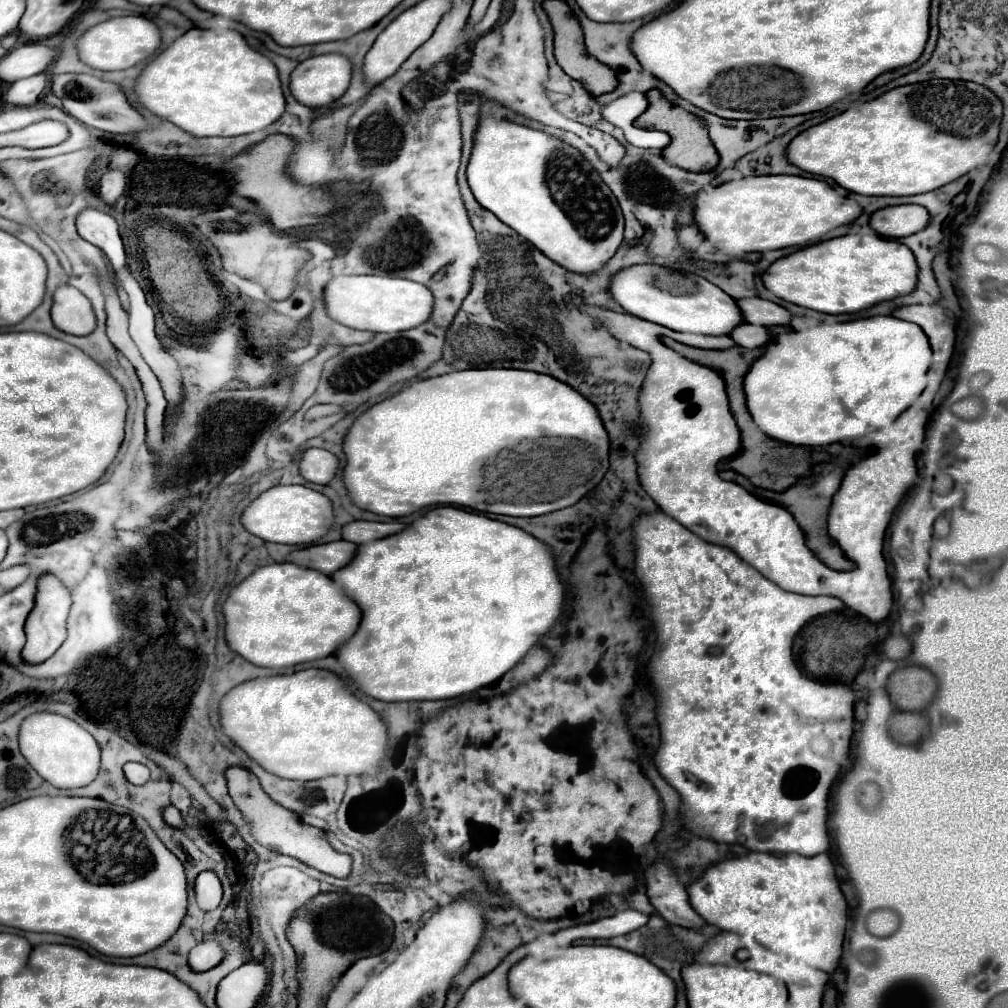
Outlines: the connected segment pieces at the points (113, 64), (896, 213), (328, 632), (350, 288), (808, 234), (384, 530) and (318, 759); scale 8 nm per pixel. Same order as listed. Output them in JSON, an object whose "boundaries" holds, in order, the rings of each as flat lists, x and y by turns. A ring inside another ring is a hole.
{"boundaries":[[[127,15,113,17,95,27,91,27,77,43,77,51,83,63,101,71,121,71,135,67,151,57,155,57,161,49,161,29,143,15]],[[897,205,887,207,871,217,871,227,883,237,903,239,907,235,915,235,915,231,923,231,931,223,931,215,925,207,919,205]],[[273,563,255,569,245,581,241,581,235,589,231,589,229,599,223,603,223,615,225,615,225,639,229,647,247,661,251,661,253,665,269,669,295,667,299,663,309,663,335,655,341,643,345,643,347,639,351,639,351,635,355,635,353,631,359,627,361,619,357,603,345,597,345,591,343,587,339,587,339,583,335,583,325,573,299,567,295,563]],[[349,275,333,279,325,287,325,307,331,319,351,329,391,333,391,331,405,331,411,327,419,327,423,321,427,321,431,317,433,295,429,287,399,277]],[[763,175,743,177,723,183,715,189,705,187,697,195,695,221,705,239,725,255,763,253,787,247,807,247,821,235,853,223,863,207,839,195,829,183,795,175],[781,243,781,245,779,245]],[[353,521,343,527,343,539,351,543,369,543,373,539,383,539,387,535,395,535,403,531,407,525,401,521,373,523,373,521]],[[305,669,293,675,241,683,221,699,219,715,227,735,265,771,283,779,313,781,331,775,375,775,389,751,389,733,383,719,365,701,357,699,333,671,325,669,319,669,313,675,311,669]]]}

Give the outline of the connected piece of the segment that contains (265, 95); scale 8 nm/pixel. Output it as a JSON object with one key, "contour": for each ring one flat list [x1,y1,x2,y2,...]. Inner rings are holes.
{"contour":[[189,29,185,35,175,39,173,45,163,49,139,75,135,93,143,107,151,113,175,123,183,131,197,137,233,137,245,135,269,127,285,113,285,95,279,81,279,71,271,59,251,49,245,37,237,31,211,31,211,29]]}

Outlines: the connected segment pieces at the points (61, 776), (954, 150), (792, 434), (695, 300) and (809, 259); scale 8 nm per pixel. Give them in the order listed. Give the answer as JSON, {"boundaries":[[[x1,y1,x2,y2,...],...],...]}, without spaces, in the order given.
{"boundaries":[[[35,713,21,723,19,747,23,757,35,771,53,787,77,789,95,781,101,769,101,749,93,735,79,727,75,721,57,713]],[[915,85,897,87,865,105,849,109,825,123,809,127,787,147,787,159,799,169,829,177,847,191,859,195,921,195,957,181,985,165,999,141,997,117,979,137,953,137,935,131,917,119,909,107,909,91]],[[869,317,777,335,745,377,747,407,769,437,823,447,893,423,927,385,931,345,923,329,897,317]],[[633,265,619,271,611,279,613,299,629,313,683,333,701,335,731,335,735,327,745,323,737,301,707,279,665,269,659,265]],[[845,235,811,245,775,261,763,275,763,283,779,299,807,309,821,313,857,313,877,303,897,299,899,295,907,295,907,291,915,287,915,257,899,241,885,241,879,235]]]}

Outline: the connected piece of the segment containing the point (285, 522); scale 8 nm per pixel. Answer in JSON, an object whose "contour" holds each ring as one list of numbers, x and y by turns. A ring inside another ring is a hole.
{"contour":[[277,485,261,493,241,517,245,529,263,541,285,545,311,545,327,535,335,523,333,503,323,493,317,493,303,485]]}

